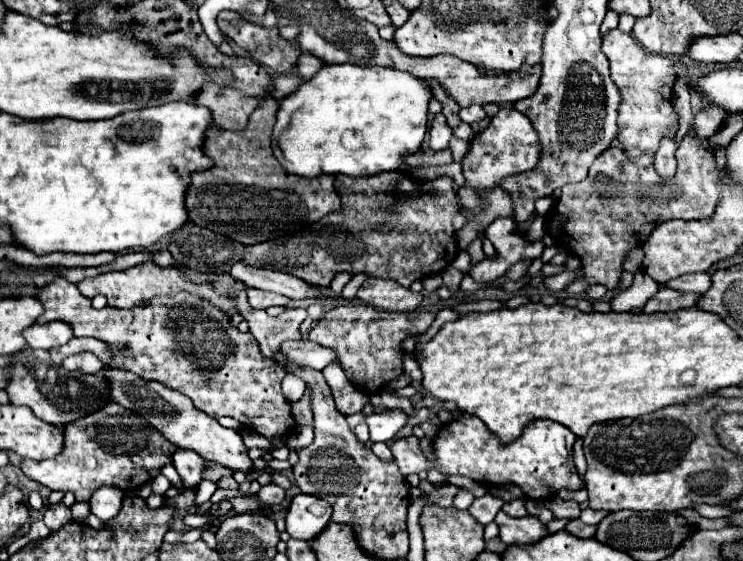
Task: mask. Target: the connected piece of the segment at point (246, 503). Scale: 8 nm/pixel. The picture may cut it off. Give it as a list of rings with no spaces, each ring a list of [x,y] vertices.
[[[231,497],[231,505],[237,513],[243,513],[243,511],[255,511],[261,507],[261,503],[255,499],[255,497]]]

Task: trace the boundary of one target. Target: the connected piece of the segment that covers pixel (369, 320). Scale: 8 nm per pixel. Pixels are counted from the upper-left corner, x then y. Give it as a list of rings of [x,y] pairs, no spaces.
[[[341,305],[323,315],[319,323],[309,331],[309,339],[325,345],[337,353],[349,381],[367,395],[375,395],[387,389],[387,383],[403,373],[401,365],[401,341],[415,333],[425,333],[435,315],[425,309],[411,313],[391,313],[373,309],[371,305]]]

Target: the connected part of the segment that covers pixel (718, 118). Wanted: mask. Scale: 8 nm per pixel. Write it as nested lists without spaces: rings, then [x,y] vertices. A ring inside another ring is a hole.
[[[709,105],[707,109],[703,109],[703,111],[699,111],[699,113],[695,115],[693,129],[695,129],[695,133],[697,133],[699,137],[707,139],[707,137],[715,135],[715,133],[721,129],[723,123],[725,123],[725,111],[719,109],[717,105]]]

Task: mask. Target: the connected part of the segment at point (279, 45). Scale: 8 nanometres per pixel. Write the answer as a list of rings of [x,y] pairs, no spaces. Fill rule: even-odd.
[[[223,11],[217,17],[217,25],[225,37],[235,41],[257,63],[269,67],[273,73],[291,73],[301,55],[297,43],[279,37],[279,29],[263,29],[233,11]]]

